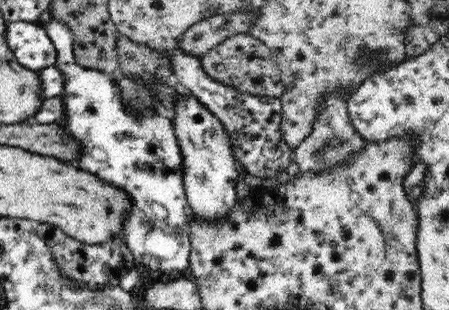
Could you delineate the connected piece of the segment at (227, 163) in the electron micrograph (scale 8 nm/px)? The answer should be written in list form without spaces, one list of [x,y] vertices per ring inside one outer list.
[[[183,94],[174,103],[174,110],[168,113],[183,156],[183,183],[191,212],[198,218],[218,222],[234,208],[238,200],[235,185],[243,176],[229,134],[219,119],[193,94]]]

